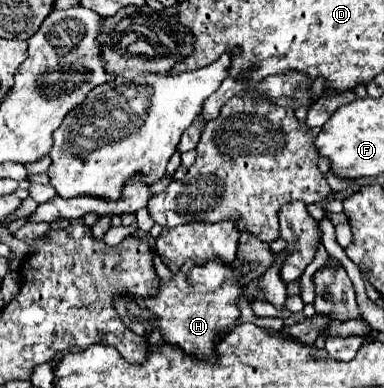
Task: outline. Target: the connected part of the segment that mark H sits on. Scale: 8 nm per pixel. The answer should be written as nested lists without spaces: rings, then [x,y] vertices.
[[[185,262],[181,266],[181,270],[177,274],[173,274],[173,278],[169,282],[163,282],[161,280],[161,288],[159,288],[159,294],[155,298],[135,298],[137,304],[141,308],[147,308],[155,314],[155,322],[153,326],[159,326],[161,328],[161,334],[163,334],[163,340],[169,342],[169,344],[175,344],[179,346],[183,352],[189,352],[189,354],[195,354],[197,358],[201,360],[207,360],[207,362],[213,362],[213,358],[217,356],[215,348],[217,348],[217,342],[221,338],[227,336],[229,332],[229,326],[235,324],[241,316],[241,310],[239,310],[239,298],[245,296],[245,286],[241,286],[239,282],[241,278],[239,276],[233,276],[233,270],[229,266],[223,266],[221,262],[207,262],[205,266],[197,266],[195,262]]]

